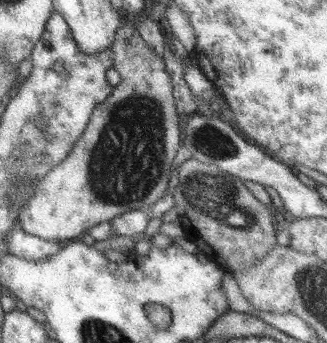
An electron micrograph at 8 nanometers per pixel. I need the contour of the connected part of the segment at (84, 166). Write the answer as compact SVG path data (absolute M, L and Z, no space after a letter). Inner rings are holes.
M124 24L116 30L116 36L114 36L114 42L110 46L112 50L112 60L114 60L114 66L110 70L116 70L118 76L120 76L120 84L118 86L110 86L112 94L96 106L96 110L92 110L92 116L86 124L86 130L82 132L82 136L72 144L72 150L70 154L66 156L64 162L60 162L58 166L54 166L36 186L34 186L34 194L28 198L28 202L22 206L20 214L18 214L18 228L28 234L28 236L38 236L42 240L48 240L48 242L58 242L58 244L66 244L66 242L74 242L80 238L80 234L88 232L88 228L96 226L96 224L102 224L102 222L110 222L112 218L120 216L120 214L126 214L130 210L140 210L140 208L150 208L166 190L168 190L168 178L170 178L170 172L172 172L172 160L176 158L178 154L178 148L182 146L182 132L180 132L180 126L178 126L178 114L176 114L176 106L174 106L174 98L172 98L172 80L170 76L166 74L166 68L164 68L164 60L144 42L144 38L140 36L140 32L136 28L132 28L130 24Z

